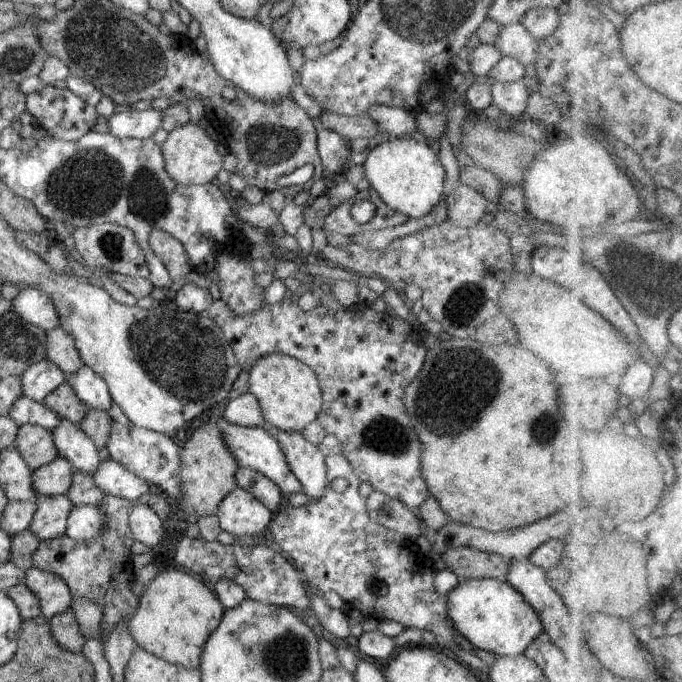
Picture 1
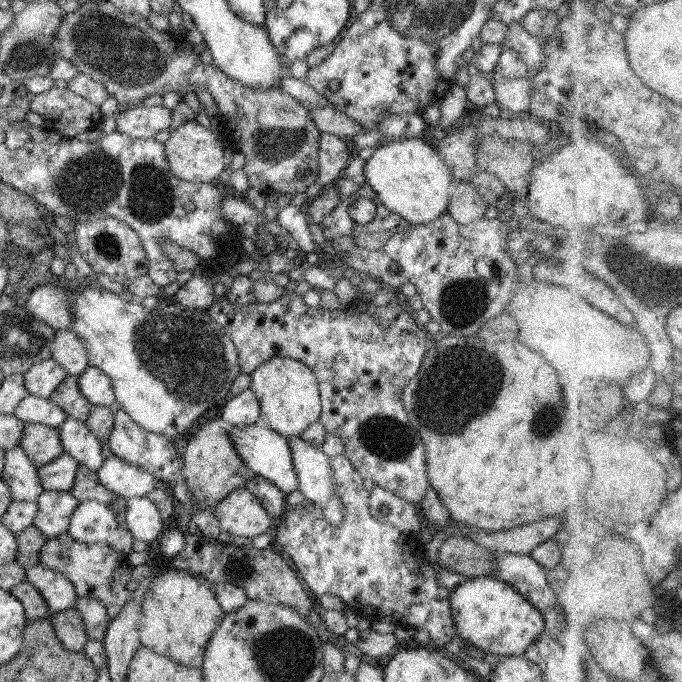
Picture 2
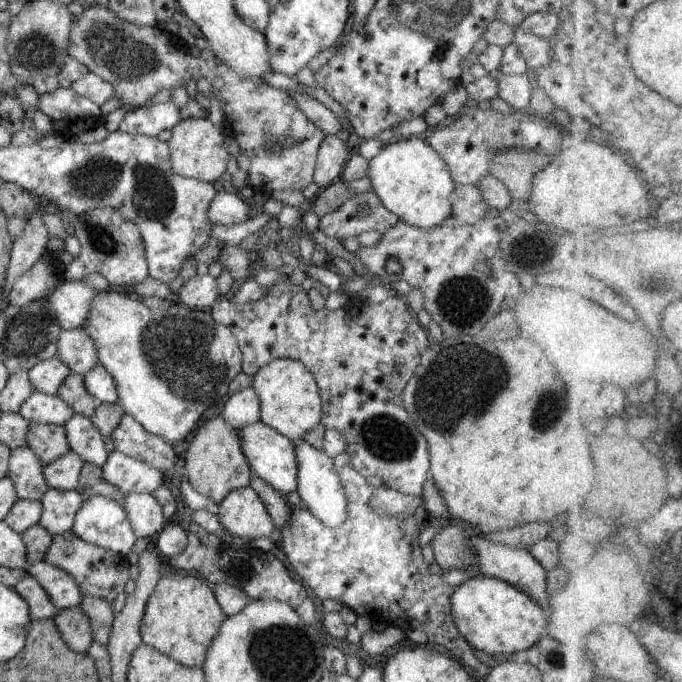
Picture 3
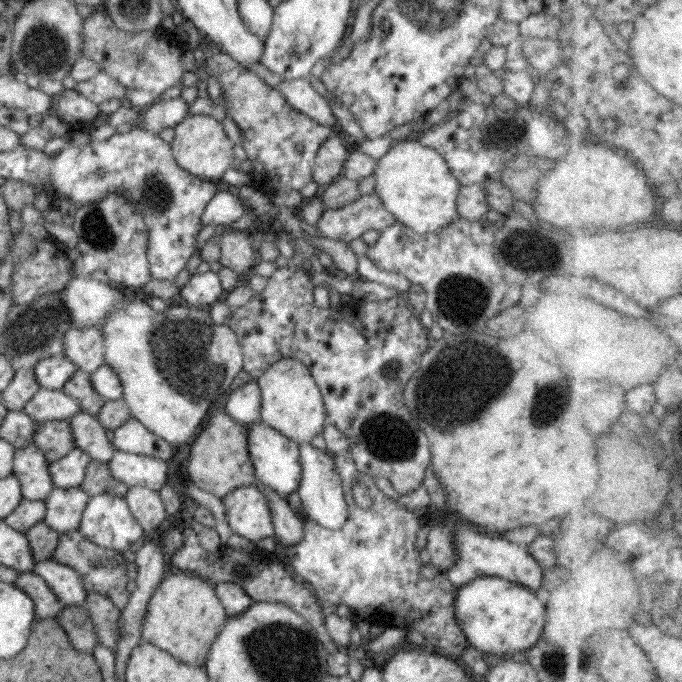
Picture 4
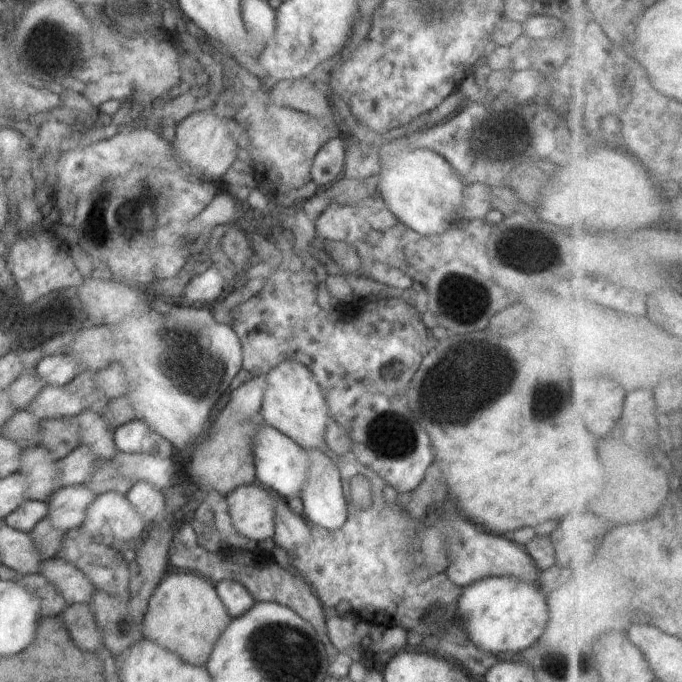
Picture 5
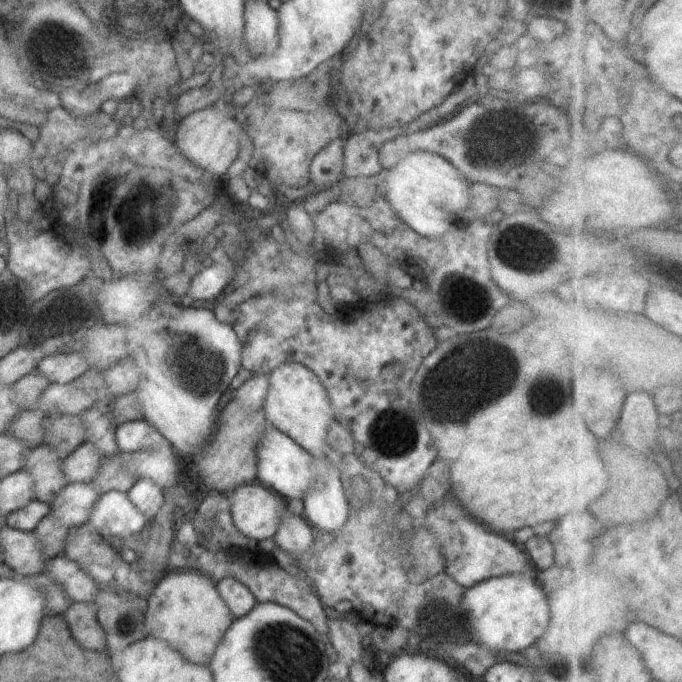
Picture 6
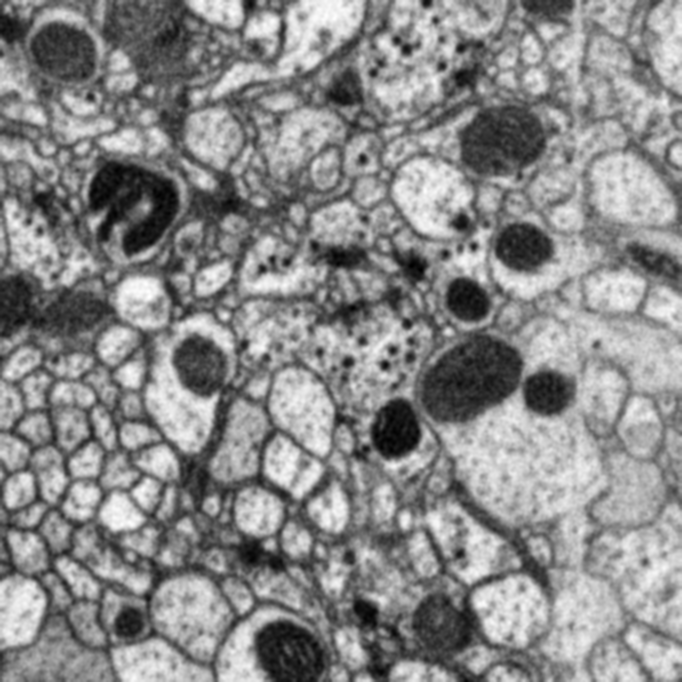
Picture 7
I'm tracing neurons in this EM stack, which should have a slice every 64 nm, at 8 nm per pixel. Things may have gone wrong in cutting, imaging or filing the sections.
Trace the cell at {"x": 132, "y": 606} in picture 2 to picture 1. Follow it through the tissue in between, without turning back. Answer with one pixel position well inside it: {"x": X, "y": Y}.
{"x": 121, "y": 645}

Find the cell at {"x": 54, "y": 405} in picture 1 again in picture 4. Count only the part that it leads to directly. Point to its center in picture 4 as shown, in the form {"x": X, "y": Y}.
{"x": 80, "y": 388}

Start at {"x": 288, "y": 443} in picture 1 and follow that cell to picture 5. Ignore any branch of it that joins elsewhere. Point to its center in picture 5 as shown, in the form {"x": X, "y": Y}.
{"x": 323, "y": 501}

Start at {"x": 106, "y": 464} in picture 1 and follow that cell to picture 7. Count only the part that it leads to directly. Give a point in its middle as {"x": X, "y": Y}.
{"x": 162, "y": 461}

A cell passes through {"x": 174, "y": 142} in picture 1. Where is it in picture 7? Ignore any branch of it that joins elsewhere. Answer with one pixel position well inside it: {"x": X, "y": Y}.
{"x": 211, "y": 135}

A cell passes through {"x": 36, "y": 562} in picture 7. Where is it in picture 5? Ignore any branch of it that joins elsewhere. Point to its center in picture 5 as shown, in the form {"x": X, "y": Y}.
{"x": 15, "y": 549}

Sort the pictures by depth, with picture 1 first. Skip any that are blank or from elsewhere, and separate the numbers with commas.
1, 2, 3, 4, 5, 6, 7

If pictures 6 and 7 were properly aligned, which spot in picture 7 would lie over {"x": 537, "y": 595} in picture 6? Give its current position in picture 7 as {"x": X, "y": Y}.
{"x": 537, "y": 595}

